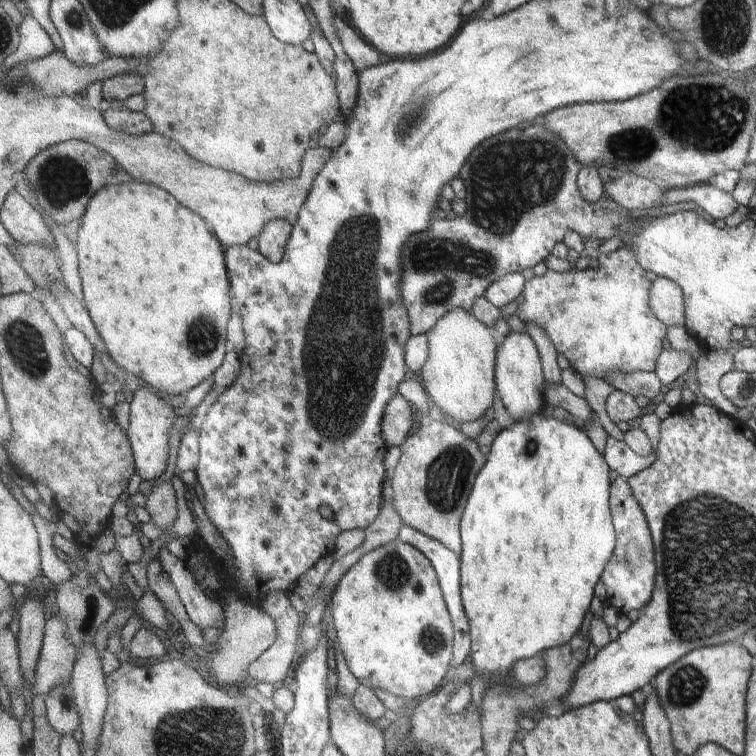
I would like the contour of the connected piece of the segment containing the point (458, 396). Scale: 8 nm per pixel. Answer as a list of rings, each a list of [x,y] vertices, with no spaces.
[[[454,308],[426,334],[429,354],[422,368],[422,385],[429,396],[459,423],[473,422],[485,416],[493,406],[498,390],[498,341],[492,330],[472,311]]]

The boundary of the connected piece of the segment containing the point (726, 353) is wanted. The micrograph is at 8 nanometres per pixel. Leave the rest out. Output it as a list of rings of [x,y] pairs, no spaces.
[[[709,348],[700,349],[700,353],[695,361],[695,380],[697,388],[703,398],[707,398],[712,405],[723,414],[731,418],[738,419],[734,416],[734,407],[722,394],[718,387],[721,376],[727,371],[733,369],[732,353],[730,349],[719,349],[713,351]]]

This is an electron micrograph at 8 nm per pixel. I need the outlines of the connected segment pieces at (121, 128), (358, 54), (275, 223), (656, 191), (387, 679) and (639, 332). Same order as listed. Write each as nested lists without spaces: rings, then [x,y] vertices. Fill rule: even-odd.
[[[126,108],[121,110],[109,109],[104,113],[107,124],[115,131],[139,136],[154,132],[154,124],[145,111],[131,111]]]
[[[339,16],[336,17],[334,23],[339,38],[359,73],[365,72],[368,68],[379,66],[385,61],[386,57],[378,48],[365,40],[364,36],[353,28],[352,23],[345,22]]]
[[[272,220],[258,236],[258,250],[267,257],[267,260],[280,263],[285,258],[293,230],[294,225],[288,220]]]
[[[627,173],[604,184],[605,196],[627,210],[651,208],[659,202],[663,185],[633,173]]]
[[[401,540],[390,542],[381,548],[368,552],[361,557],[349,570],[342,576],[336,593],[332,598],[333,628],[336,631],[338,642],[336,647],[342,651],[344,660],[350,672],[357,678],[359,684],[369,688],[383,688],[395,695],[400,701],[420,700],[423,695],[427,697],[435,693],[437,688],[441,688],[443,683],[453,676],[451,670],[452,661],[454,660],[454,636],[455,629],[452,621],[450,609],[447,606],[442,585],[435,570],[434,564],[421,552],[415,545],[403,542]]]
[[[625,244],[611,251],[607,258],[598,257],[597,263],[586,269],[574,268],[562,273],[549,269],[544,275],[535,275],[526,281],[523,300],[518,300],[515,315],[525,324],[539,325],[552,338],[558,352],[582,376],[604,380],[611,371],[651,372],[657,366],[658,354],[663,348],[665,326],[650,311],[652,282],[645,277],[645,271],[639,264],[636,250]]]

